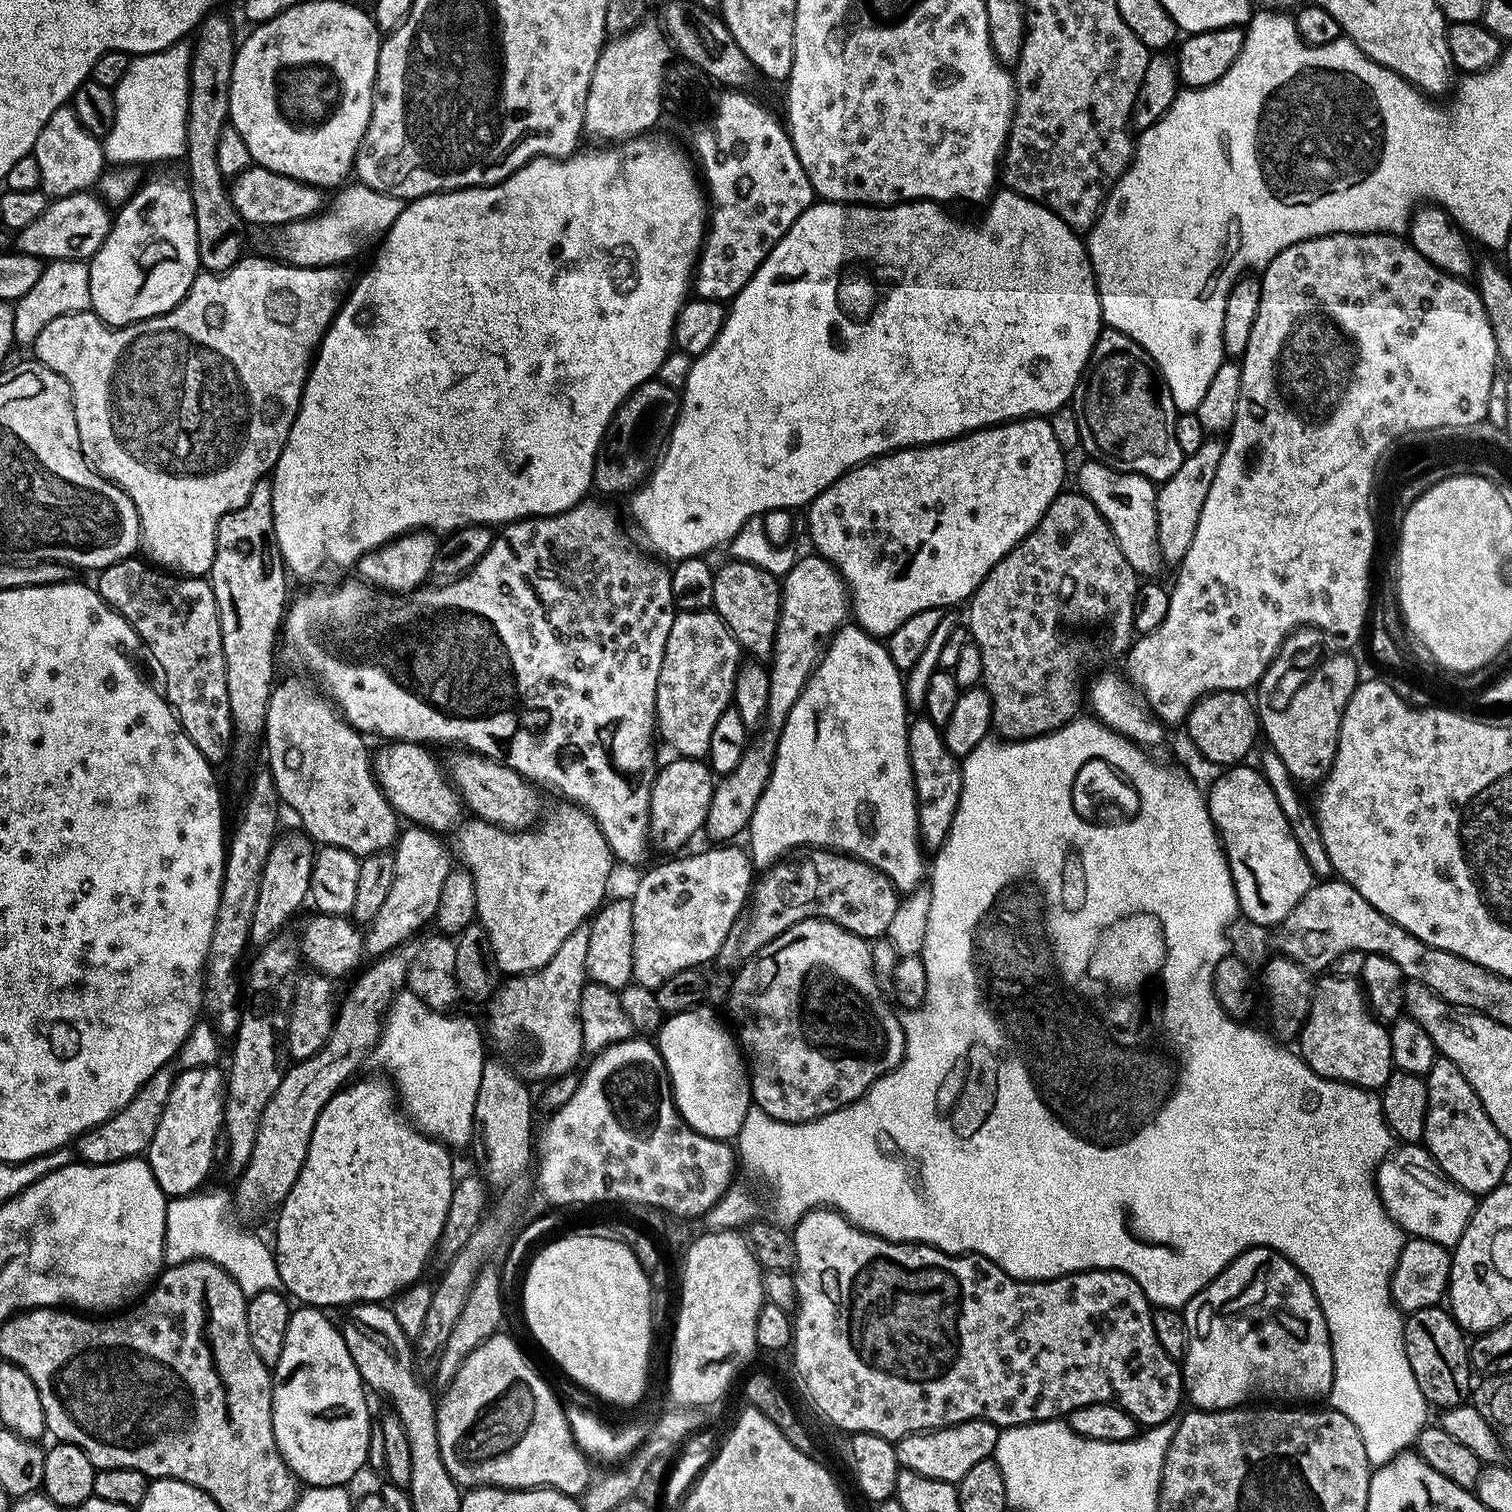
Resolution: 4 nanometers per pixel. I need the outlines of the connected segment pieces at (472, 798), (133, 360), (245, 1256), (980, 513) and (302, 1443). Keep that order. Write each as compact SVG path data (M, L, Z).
M467 750L453 752L456 753L449 758L448 766L446 764L446 776L458 789L463 803L469 809L472 807L479 819L509 830L531 829L541 819L541 793L523 776L497 761L486 759L485 756L477 756Z
M241 255L240 261L224 272L197 271L194 282L180 305L161 316L127 324L125 328L113 328L91 310L66 313L65 316L56 317L45 325L34 343L35 359L54 370L56 375L72 387L72 405L80 439L79 455L88 459L89 466L98 475L113 480L132 499L132 504L136 507L134 516L138 521L138 544L142 552L144 548L143 555L153 565L171 570L180 576L204 578L211 573L218 521L227 512L241 508L246 498L250 498L250 490L254 490L254 486L275 469L286 446L290 426L294 426L294 418L300 409L304 383L308 381L320 341L324 339L324 333L332 325L333 318L350 291L350 279L348 280L347 274L343 272L343 267L299 268L296 264L275 264L264 256L248 255Z
M224 1192L202 1193L169 1199L163 1242L165 1265L178 1268L188 1260L213 1261L234 1278L246 1298L262 1292L283 1291L284 1283L278 1274L275 1253L269 1243L267 1246L230 1218L234 1214L231 1195Z
M1030 416L1018 420L1009 420L1003 424L996 424L993 428L979 428L976 432L968 432L954 440L946 440L942 444L925 444L914 448L902 448L898 452L888 452L885 456L878 456L875 460L868 460L864 464L857 464L849 468L834 481L818 498L814 498L807 505L808 532L812 535L815 551L824 560L829 560L840 571L850 597L850 612L855 623L864 631L877 638L887 638L892 635L906 618L914 618L922 610L938 608L947 609L949 606L963 605L971 597L979 584L994 570L996 563L1018 542L1025 540L1034 526L1046 514L1050 502L1059 496L1064 484L1064 456L1065 449L1058 446L1058 438L1054 438L1051 419Z
M315 1306L295 1309L286 1326L286 1342L282 1358L278 1358L272 1372L272 1425L274 1438L288 1469L305 1485L329 1488L335 1484L347 1485L367 1465L367 1447L374 1416L368 1413L368 1400L364 1397L366 1385L346 1350L344 1335L339 1327L327 1320L325 1313Z

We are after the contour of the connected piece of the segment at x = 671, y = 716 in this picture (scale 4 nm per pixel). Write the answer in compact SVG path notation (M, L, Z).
M715 610L677 611L656 691L656 728L658 736L680 758L700 758L708 751L714 722L730 707L736 690L736 670L742 663L742 649L734 634Z

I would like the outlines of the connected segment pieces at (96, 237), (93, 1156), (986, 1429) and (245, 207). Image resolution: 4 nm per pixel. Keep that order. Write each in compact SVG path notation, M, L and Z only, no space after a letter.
M91 191L75 192L69 196L61 196L49 203L48 209L30 226L19 229L15 233L15 251L25 252L40 257L41 261L79 260L91 261L92 256L106 242L112 229L113 213L109 205Z
M165 1066L157 1070L134 1094L132 1101L122 1111L114 1113L109 1120L83 1132L74 1141L74 1152L85 1164L113 1164L123 1160L134 1160L143 1157L148 1151L150 1142L154 1142L154 1130L162 1122L162 1112L170 1102L174 1072Z
M971 1420L935 1432L916 1432L895 1441L896 1460L901 1468L909 1468L926 1478L956 1484L978 1462L989 1459L996 1451L1001 1429L985 1420Z
M259 166L247 168L235 177L230 195L245 225L257 224L260 228L276 228L275 230L283 229L286 224L316 216L326 207L325 189Z

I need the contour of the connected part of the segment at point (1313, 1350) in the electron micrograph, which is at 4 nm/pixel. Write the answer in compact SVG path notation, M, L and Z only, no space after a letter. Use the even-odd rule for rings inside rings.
M1249 1248L1238 1259L1231 1260L1190 1302L1183 1308L1184 1325L1188 1331L1188 1349L1184 1351L1182 1361L1182 1375L1184 1377L1184 1390L1187 1399L1192 1399L1197 1409L1215 1410L1218 1408L1235 1408L1247 1405L1255 1396L1273 1396L1276 1402L1308 1402L1316 1400L1319 1396L1327 1397L1332 1390L1332 1343L1328 1337L1326 1318L1318 1306L1318 1298L1310 1286L1310 1282L1294 1267L1289 1260L1273 1248Z

